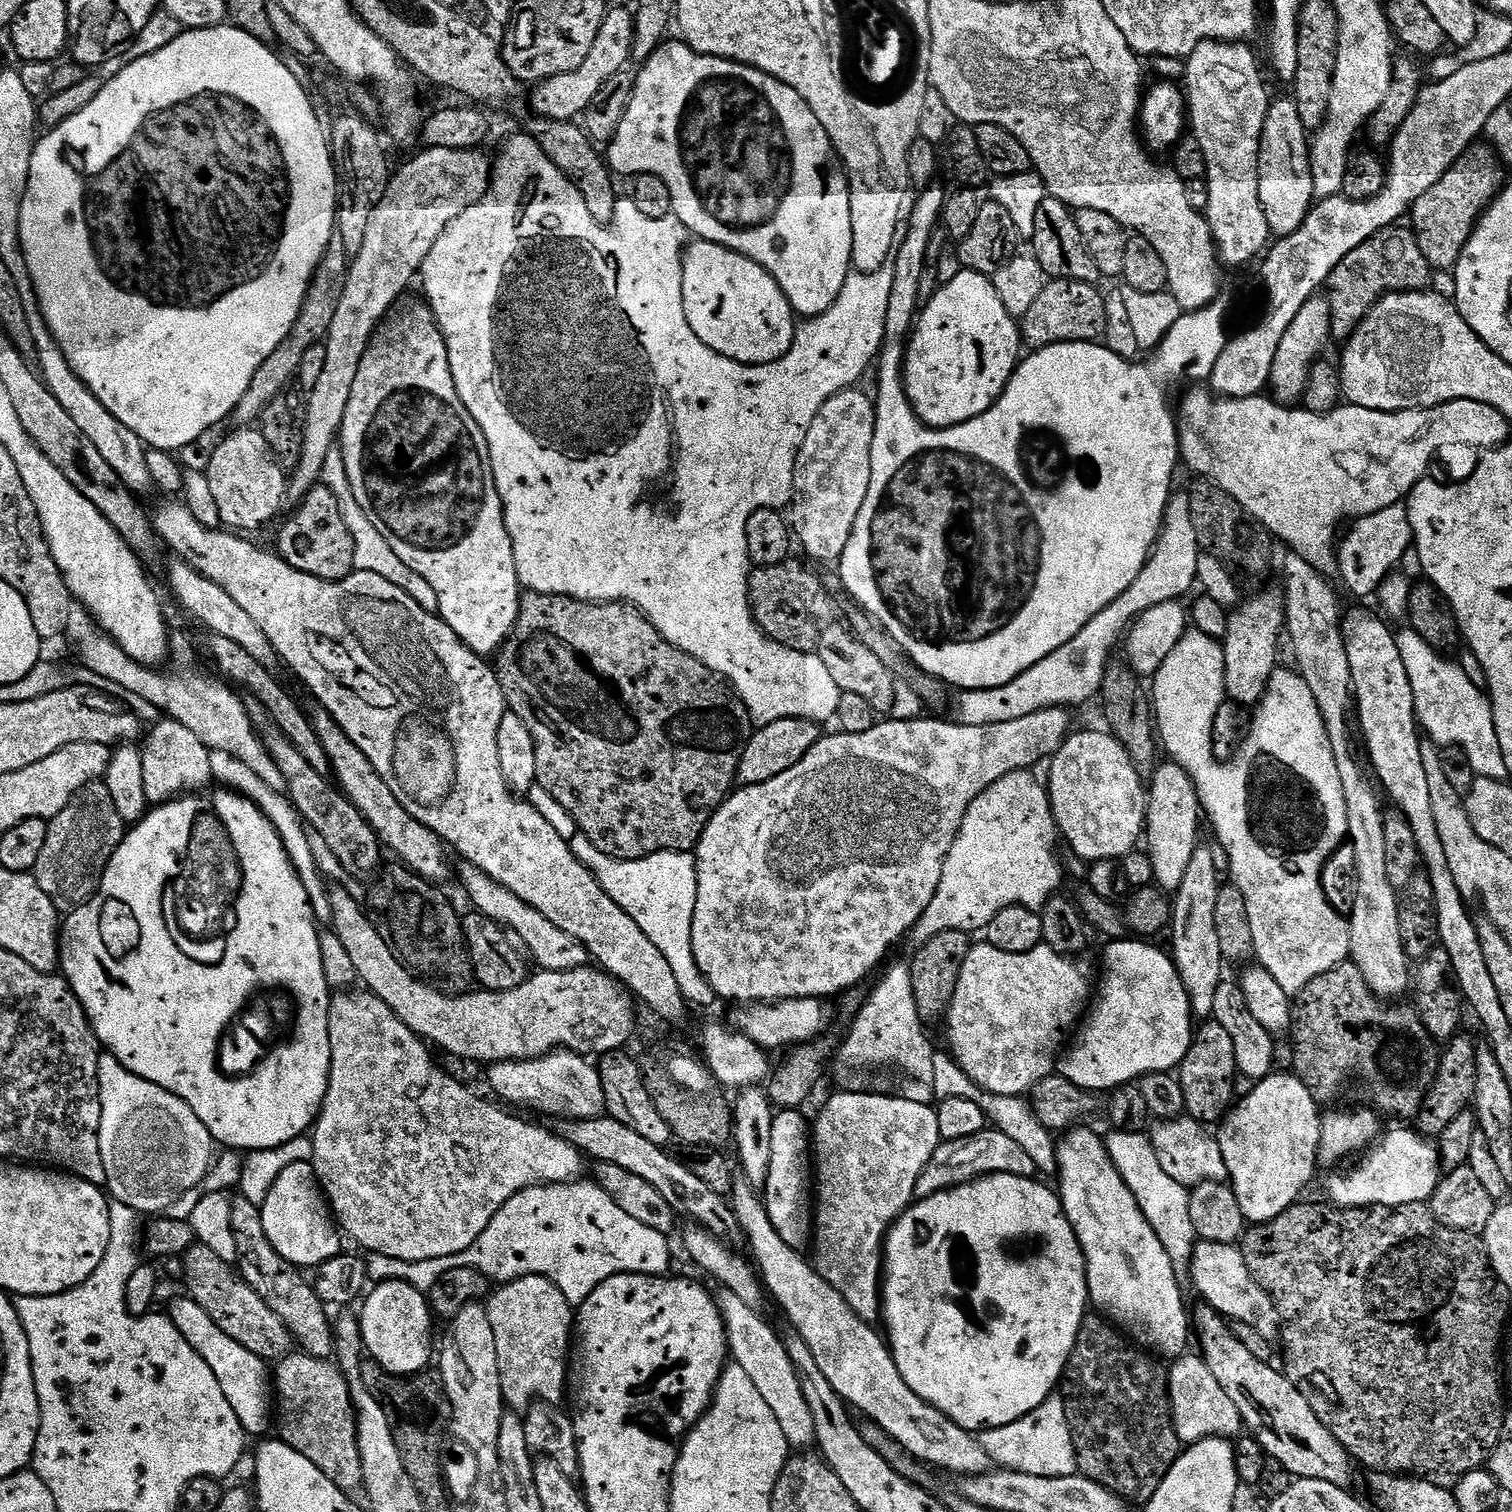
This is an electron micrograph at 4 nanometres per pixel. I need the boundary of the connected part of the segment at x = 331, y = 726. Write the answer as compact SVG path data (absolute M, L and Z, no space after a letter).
M323 710L313 711L310 716L314 730L322 742L322 750L326 750L326 758L332 764L331 775L341 792L347 796L349 802L364 815L365 822L372 827L380 843L385 849L397 852L401 856L403 863L411 868L416 875L421 876L429 882L441 882L448 876L448 864L444 861L444 851L446 845L439 836L433 834L429 828L422 826L414 817L404 809L404 805L399 796L395 796L382 782L382 778L370 766L366 754L350 742L350 738L338 726L338 722L329 712Z

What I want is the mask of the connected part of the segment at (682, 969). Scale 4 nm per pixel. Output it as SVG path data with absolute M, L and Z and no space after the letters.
M533 784L526 798L558 831L558 836L571 843L572 853L594 873L602 890L606 890L606 894L610 894L610 898L614 898L614 902L618 902L618 906L622 906L622 910L626 910L626 914L642 926L642 934L646 934L646 938L662 950L662 958L670 962L670 970L674 970L674 978L678 978L678 986L682 986L682 994L689 1005L708 1008L717 1003L716 992L698 970L692 949L694 902L698 898L695 855L692 852L656 852L641 860L615 860L602 854L590 838L579 834L579 828L569 812L562 809L561 804L554 801L540 784Z

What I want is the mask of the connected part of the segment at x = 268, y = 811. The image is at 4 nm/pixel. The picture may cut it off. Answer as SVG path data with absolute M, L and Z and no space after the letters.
M223 750L210 751L210 768L212 770L213 781L220 786L244 796L250 802L254 802L270 818L274 830L282 838L282 844L286 846L286 852L293 866L298 870L298 876L302 878L302 884L306 886L306 894L312 899L312 912L316 915L317 921L328 922L332 918L332 907L330 906L330 884L324 881L324 876L320 873L320 864L316 861L316 852L312 849L313 837L310 829L300 816L300 812L292 805L292 801L287 795L278 793L271 786L266 786L266 782L258 778L250 766L236 758L233 754L228 754Z

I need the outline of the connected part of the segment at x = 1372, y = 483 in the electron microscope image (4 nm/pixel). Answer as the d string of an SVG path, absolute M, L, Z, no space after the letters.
M1204 386L1193 388L1196 388L1193 392L1185 394L1184 401L1180 404L1180 412L1178 408L1178 443L1183 463L1188 463L1197 472L1195 474L1197 477L1210 480L1222 490L1226 490L1226 494L1230 494L1230 498L1237 500L1247 510L1248 515L1253 520L1257 520L1265 530L1272 533L1279 543L1281 540L1282 543L1289 544L1292 547L1289 549L1295 555L1302 557L1306 562L1310 562L1310 566L1314 570L1324 573L1329 578L1335 577L1338 572L1336 527L1343 520L1352 522L1359 517L1369 516L1378 510L1386 510L1390 506L1401 503L1412 493L1414 485L1429 475L1428 467L1431 466L1432 459L1435 456L1448 463L1448 472L1452 475L1449 477L1462 481L1470 478L1470 474L1480 464L1480 459L1486 453L1501 444L1509 443L1510 440L1510 436L1508 436L1509 420L1498 410L1494 410L1494 406L1486 406L1482 402L1474 402L1473 400L1451 400L1433 408L1419 408L1409 412L1379 412L1378 410L1366 410L1357 404L1345 403L1323 416L1322 414L1308 412L1302 406L1285 406L1264 394L1247 396L1241 400L1230 400L1217 398Z

